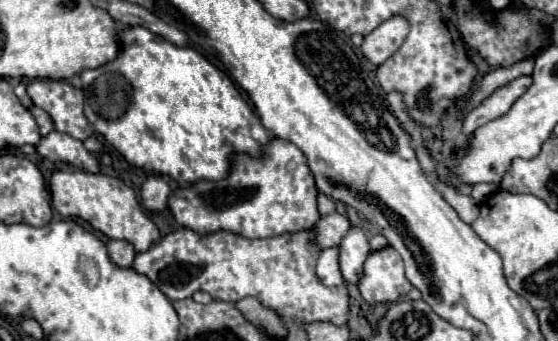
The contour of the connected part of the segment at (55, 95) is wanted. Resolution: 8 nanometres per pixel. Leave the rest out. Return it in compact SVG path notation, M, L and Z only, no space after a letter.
M35 79L27 85L27 93L37 107L53 119L55 131L67 133L73 139L85 141L95 135L93 125L83 115L83 91L67 81Z

